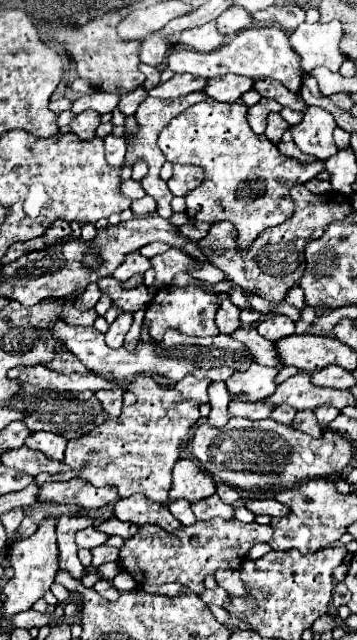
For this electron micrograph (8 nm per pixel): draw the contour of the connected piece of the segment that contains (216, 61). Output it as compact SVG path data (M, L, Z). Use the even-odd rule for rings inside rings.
M253 25L233 37L227 45L217 49L215 53L191 53L191 49L183 49L183 45L173 45L169 57L167 57L167 67L173 69L175 73L191 73L195 77L211 79L217 75L245 75L251 79L259 77L271 77L281 81L291 93L299 93L303 85L303 67L299 63L299 55L293 51L289 43L289 33L279 27L279 25Z

